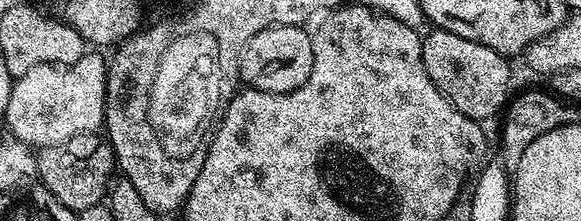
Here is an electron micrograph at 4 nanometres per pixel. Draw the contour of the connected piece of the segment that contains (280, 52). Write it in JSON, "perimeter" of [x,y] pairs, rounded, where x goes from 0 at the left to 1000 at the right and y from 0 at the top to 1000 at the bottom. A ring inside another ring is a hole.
{"perimeter":[[[470,113],[427,176],[410,271],[411,353],[429,398],[501,421],[537,339],[537,163],[518,113]]]}

